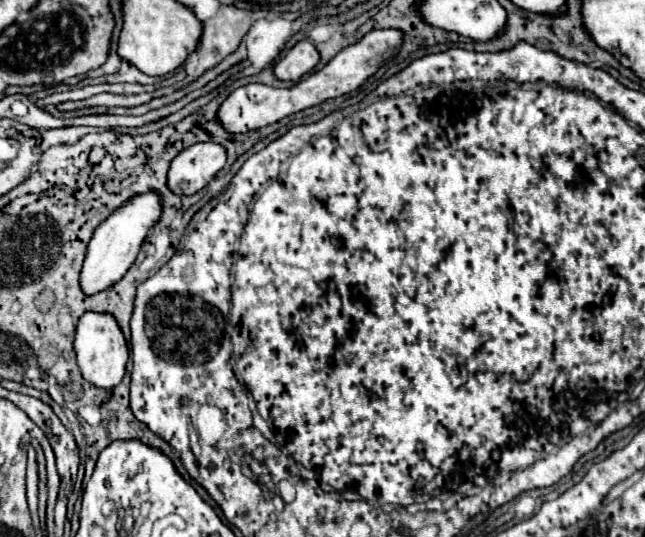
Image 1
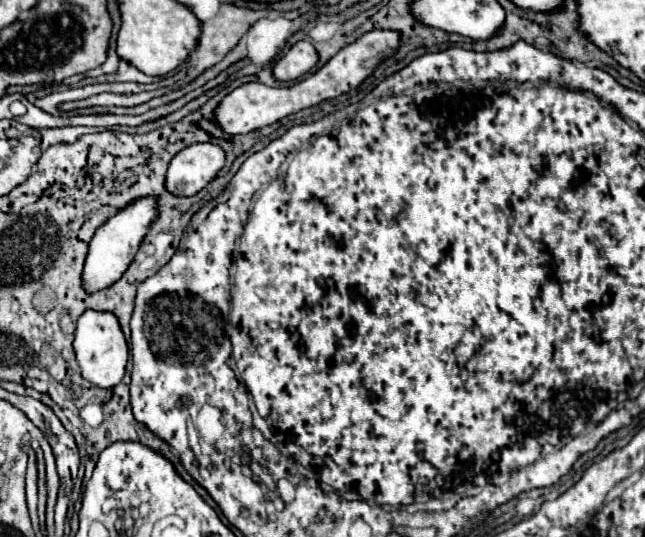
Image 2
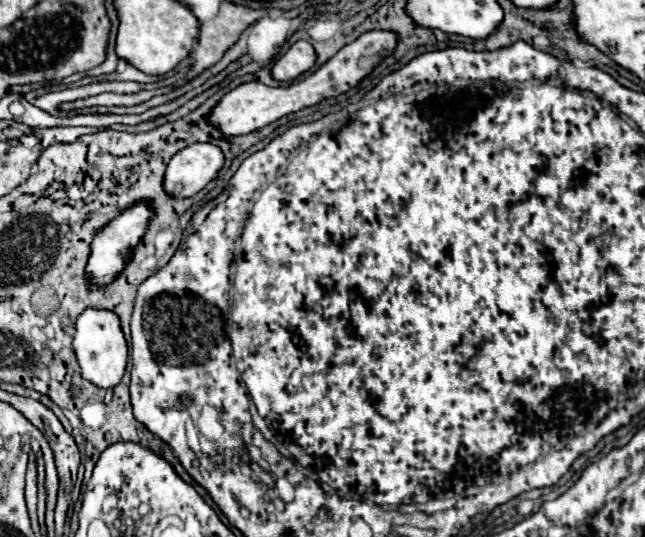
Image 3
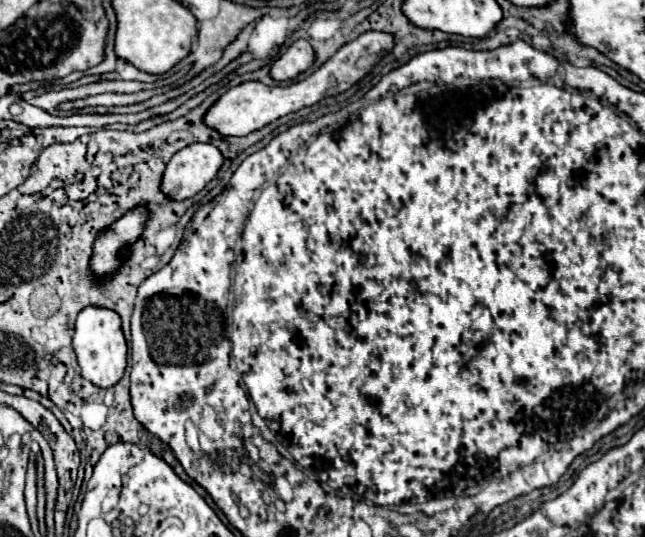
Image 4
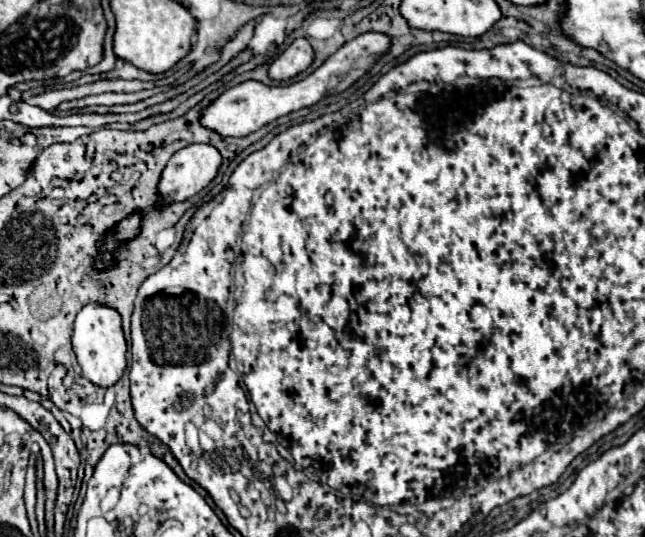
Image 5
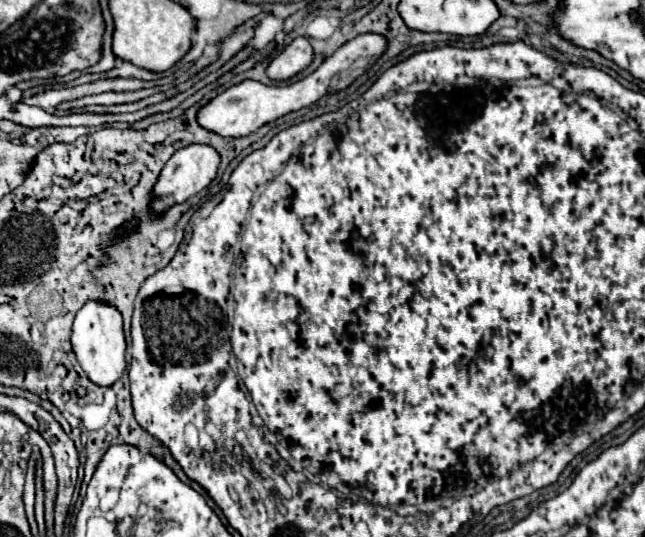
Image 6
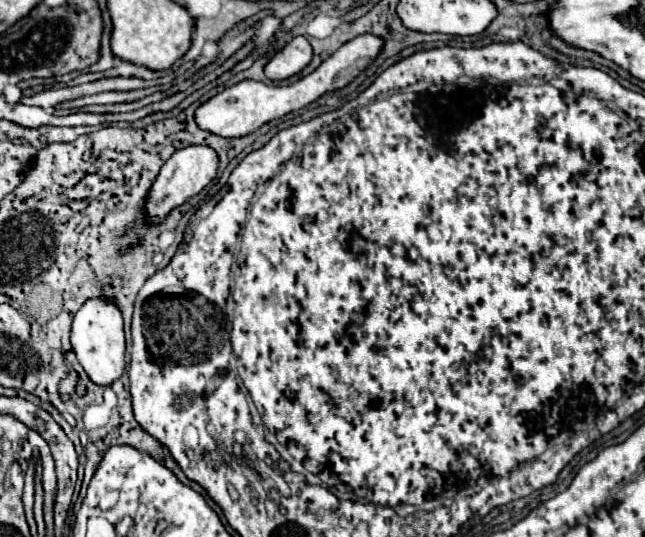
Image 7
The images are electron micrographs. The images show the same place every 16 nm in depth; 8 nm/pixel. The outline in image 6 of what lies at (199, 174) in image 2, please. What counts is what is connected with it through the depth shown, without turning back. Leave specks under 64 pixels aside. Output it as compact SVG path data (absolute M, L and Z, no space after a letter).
M192 144L188 148L182 148L172 154L172 158L164 164L154 188L152 188L152 200L150 200L150 212L154 216L164 216L172 206L186 202L190 196L198 194L202 188L206 188L214 178L220 164L220 156L216 156L216 150L212 146L204 144Z

